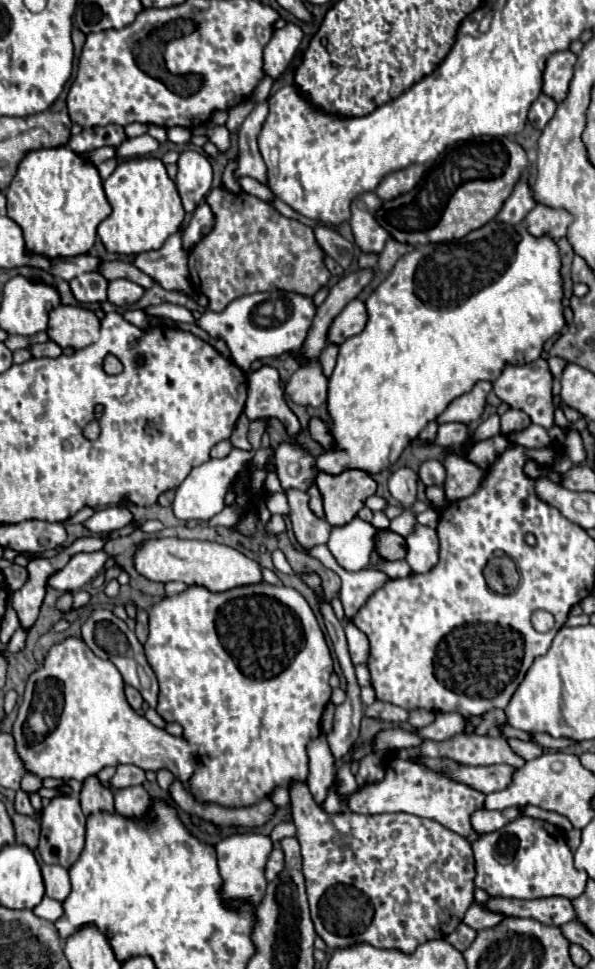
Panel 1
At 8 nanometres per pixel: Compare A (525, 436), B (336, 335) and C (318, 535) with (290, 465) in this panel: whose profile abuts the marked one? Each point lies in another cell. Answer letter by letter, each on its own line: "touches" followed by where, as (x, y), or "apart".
A: apart
B: apart
C: touches (296, 488)

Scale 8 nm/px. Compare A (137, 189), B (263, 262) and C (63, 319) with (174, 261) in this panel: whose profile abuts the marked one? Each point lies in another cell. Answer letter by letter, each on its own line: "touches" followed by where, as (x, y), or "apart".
A: touches (160, 247)
B: touches (189, 272)
C: apart

